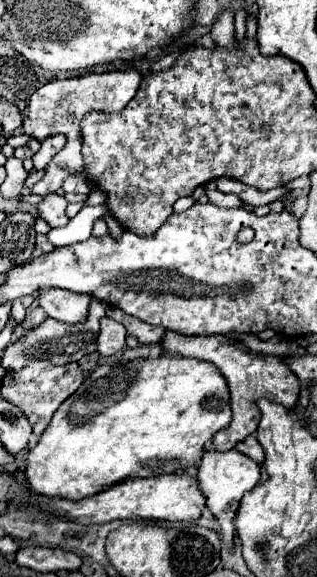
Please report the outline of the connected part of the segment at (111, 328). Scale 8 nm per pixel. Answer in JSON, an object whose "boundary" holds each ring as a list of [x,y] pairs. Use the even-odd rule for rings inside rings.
{"boundary":[[[105,316],[101,320],[101,330],[99,330],[99,338],[97,338],[97,342],[99,342],[97,352],[101,356],[117,354],[125,346],[125,336],[127,336],[125,326]]]}

